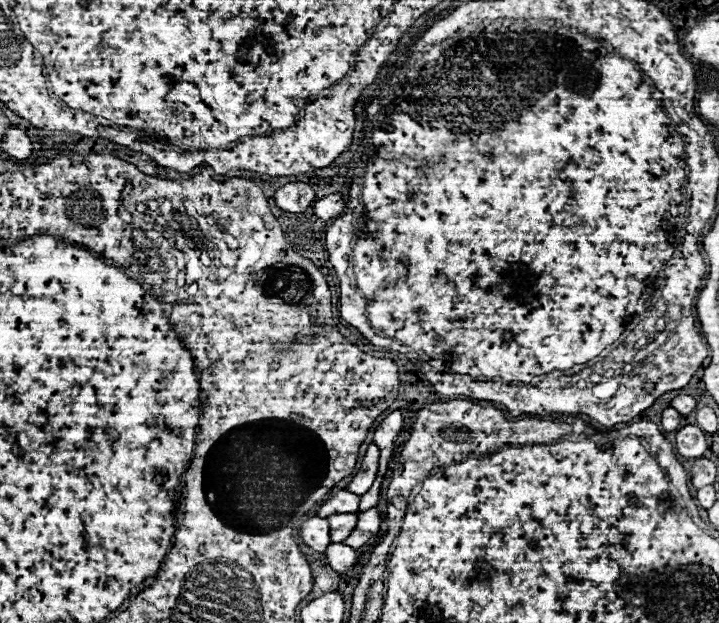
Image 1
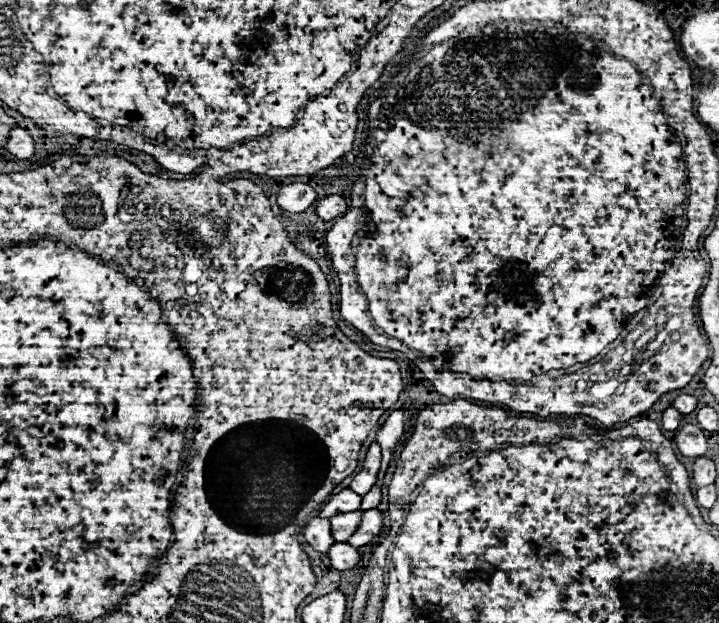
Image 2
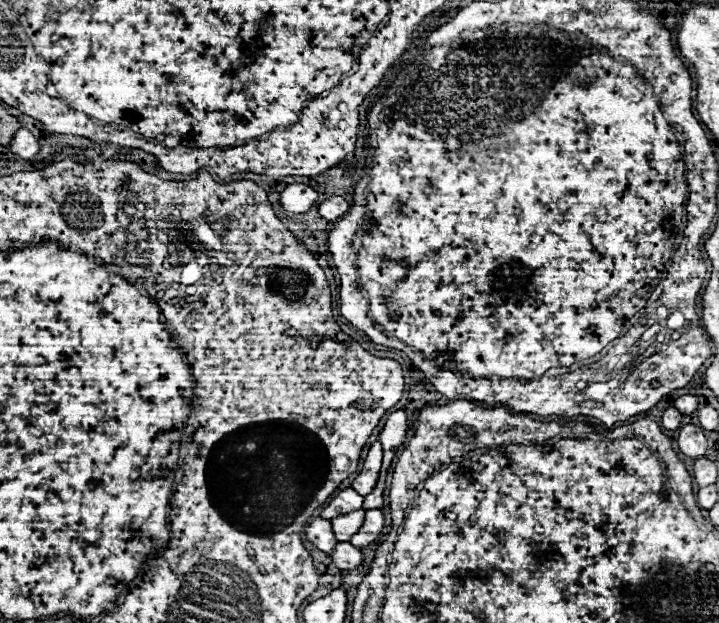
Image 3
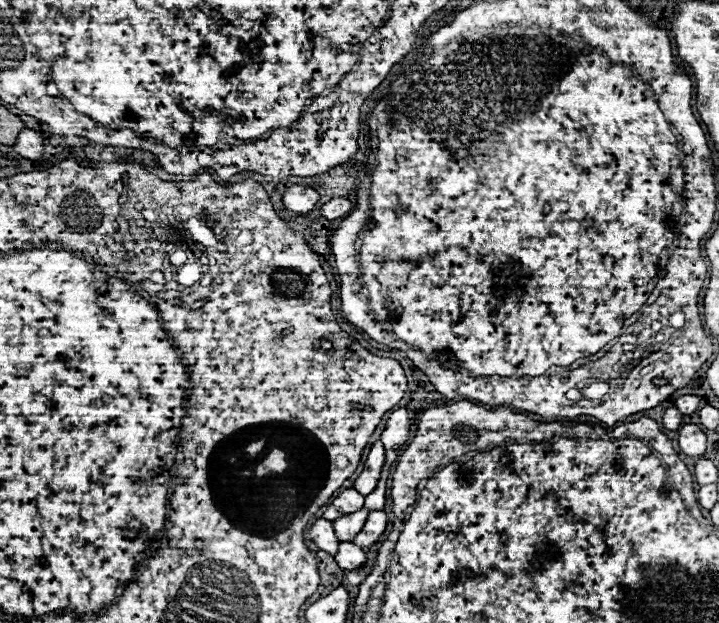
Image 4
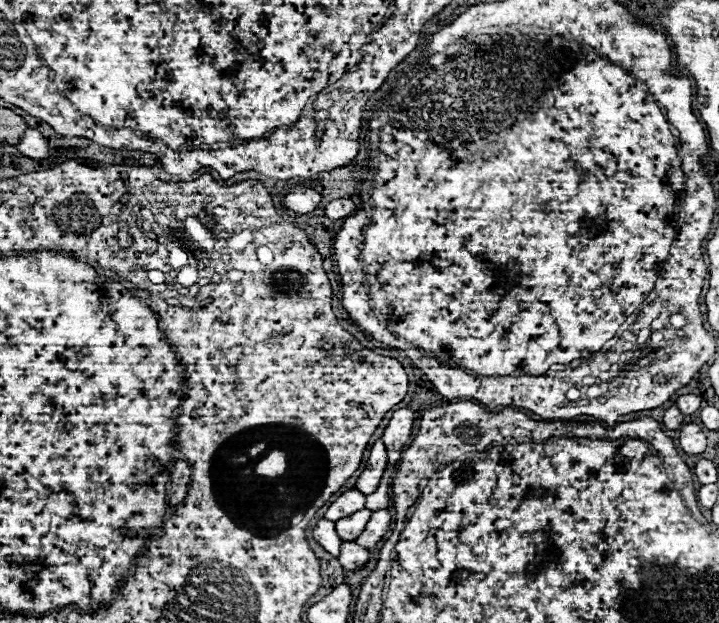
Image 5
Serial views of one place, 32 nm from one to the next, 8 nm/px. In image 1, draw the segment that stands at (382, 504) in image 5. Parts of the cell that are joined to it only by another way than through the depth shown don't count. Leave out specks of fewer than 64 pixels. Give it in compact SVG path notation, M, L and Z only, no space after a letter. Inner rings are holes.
M374 484L362 498L360 498L360 510L370 510L376 508L380 500L380 484Z

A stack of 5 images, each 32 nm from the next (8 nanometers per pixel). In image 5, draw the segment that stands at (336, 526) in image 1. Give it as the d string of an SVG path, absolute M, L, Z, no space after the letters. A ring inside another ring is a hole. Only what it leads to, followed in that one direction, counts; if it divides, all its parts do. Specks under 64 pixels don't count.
M364 508L362 512L356 512L354 516L348 516L348 518L342 518L336 522L336 530L340 534L342 540L356 540L356 536L362 534L362 528L366 528L366 520L370 520L370 510Z

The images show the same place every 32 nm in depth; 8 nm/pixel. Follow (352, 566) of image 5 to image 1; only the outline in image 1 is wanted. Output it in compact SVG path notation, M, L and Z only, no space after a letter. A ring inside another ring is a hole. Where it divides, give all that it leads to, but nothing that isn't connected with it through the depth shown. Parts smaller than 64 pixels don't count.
M342 542L330 544L330 548L326 548L326 556L330 560L330 566L336 572L346 572L348 568L352 568L356 564L356 550Z

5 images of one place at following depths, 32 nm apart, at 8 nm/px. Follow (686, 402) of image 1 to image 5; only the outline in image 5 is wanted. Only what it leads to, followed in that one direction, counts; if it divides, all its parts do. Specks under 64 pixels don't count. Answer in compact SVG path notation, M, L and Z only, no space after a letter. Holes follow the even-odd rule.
M684 394L676 400L676 406L680 408L682 414L694 414L696 410L700 410L700 404L702 404L702 398L696 394Z

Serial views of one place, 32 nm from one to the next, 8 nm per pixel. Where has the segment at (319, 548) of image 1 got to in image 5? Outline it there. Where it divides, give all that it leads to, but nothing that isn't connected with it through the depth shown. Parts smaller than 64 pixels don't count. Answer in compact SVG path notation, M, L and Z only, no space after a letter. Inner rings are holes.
M322 518L322 520L314 526L312 538L314 538L326 552L330 552L332 556L338 556L340 546L342 546L342 542L344 542L344 540L338 536L338 532L336 532L334 522L330 522L330 520L326 520L326 518Z

